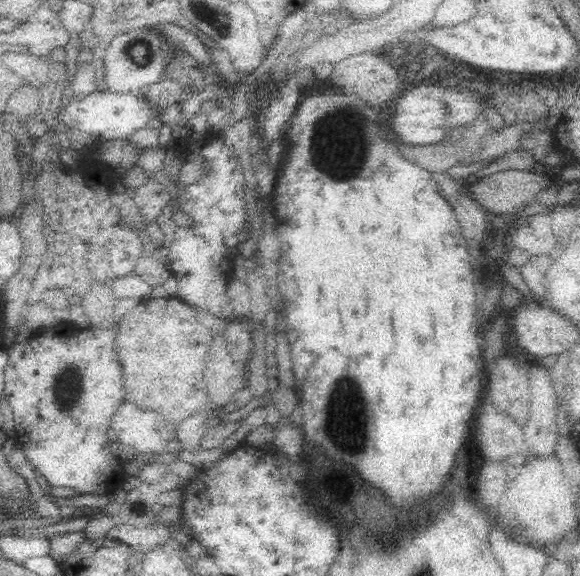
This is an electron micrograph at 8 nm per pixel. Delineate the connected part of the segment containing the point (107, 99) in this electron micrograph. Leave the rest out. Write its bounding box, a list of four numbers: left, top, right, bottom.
[69,91,152,139]

